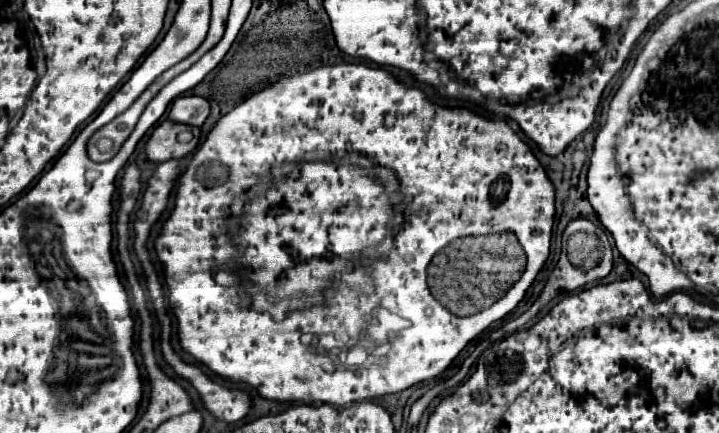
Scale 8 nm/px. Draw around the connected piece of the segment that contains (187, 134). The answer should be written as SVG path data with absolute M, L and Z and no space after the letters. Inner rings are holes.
M164 120L146 142L146 158L154 164L166 160L180 160L194 152L200 140L200 128L188 124L174 124ZM186 138L186 140L184 140Z

